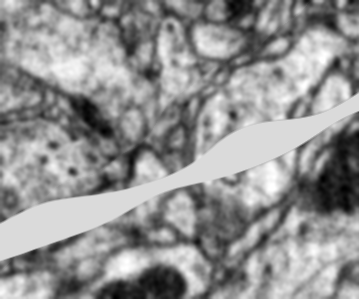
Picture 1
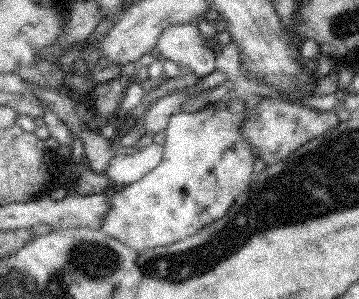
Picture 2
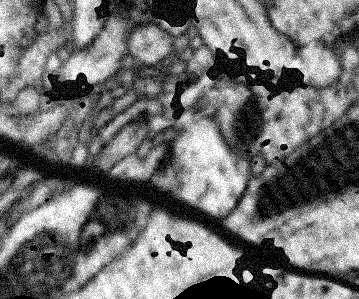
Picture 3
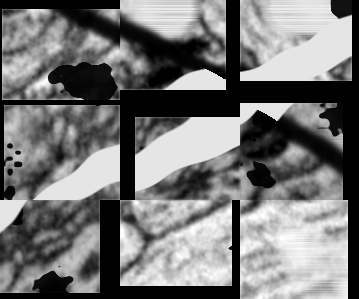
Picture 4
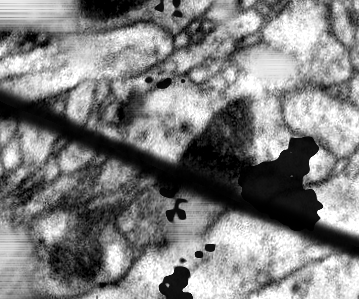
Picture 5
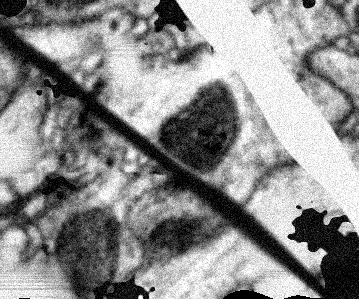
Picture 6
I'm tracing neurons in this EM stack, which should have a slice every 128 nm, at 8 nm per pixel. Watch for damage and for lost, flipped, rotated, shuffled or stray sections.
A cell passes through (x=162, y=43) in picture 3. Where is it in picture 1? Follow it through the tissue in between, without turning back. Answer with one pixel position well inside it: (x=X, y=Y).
(x=220, y=43)

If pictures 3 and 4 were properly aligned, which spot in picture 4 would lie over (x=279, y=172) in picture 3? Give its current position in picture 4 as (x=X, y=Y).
(x=310, y=178)

